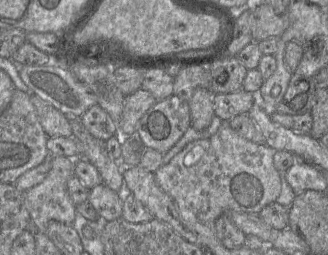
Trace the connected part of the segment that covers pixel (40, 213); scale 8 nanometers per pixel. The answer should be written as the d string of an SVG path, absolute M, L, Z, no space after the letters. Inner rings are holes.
M50 156L50 161L51 169L46 178L24 193L31 225L36 233L45 233L50 221L72 225L76 215L75 205L67 191L67 182L74 175L75 159L65 156Z

